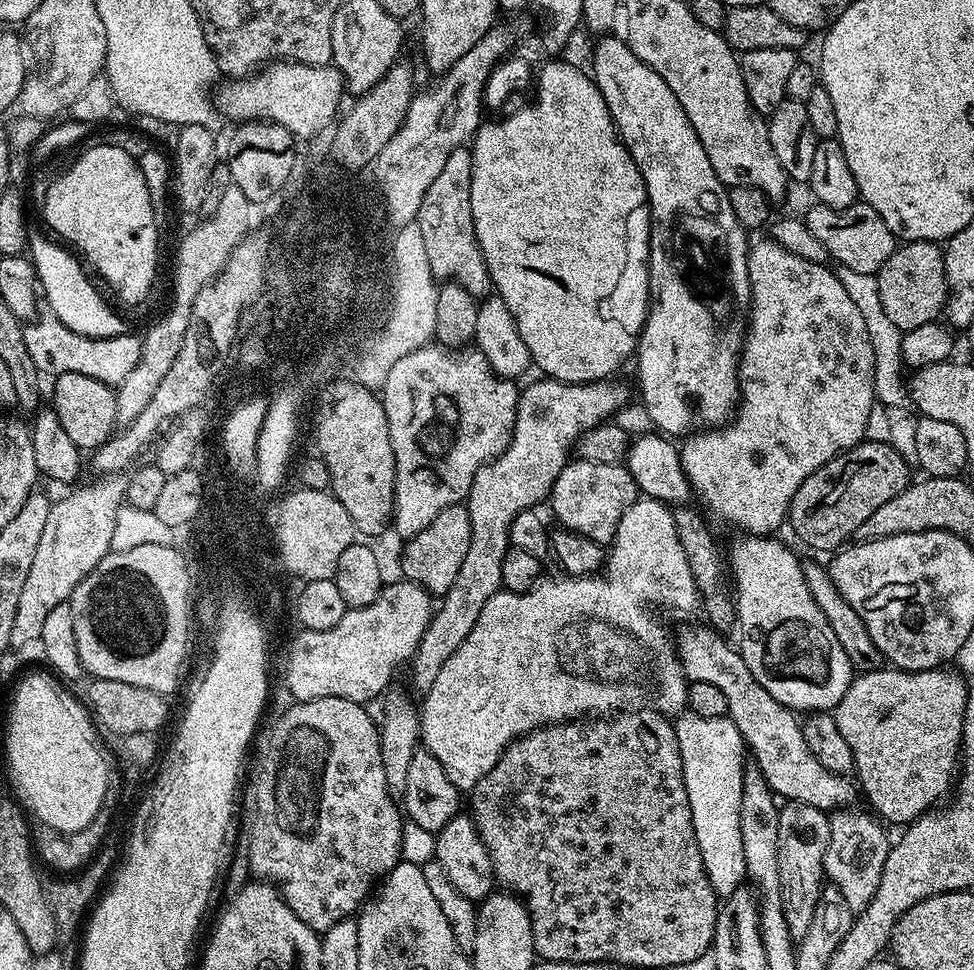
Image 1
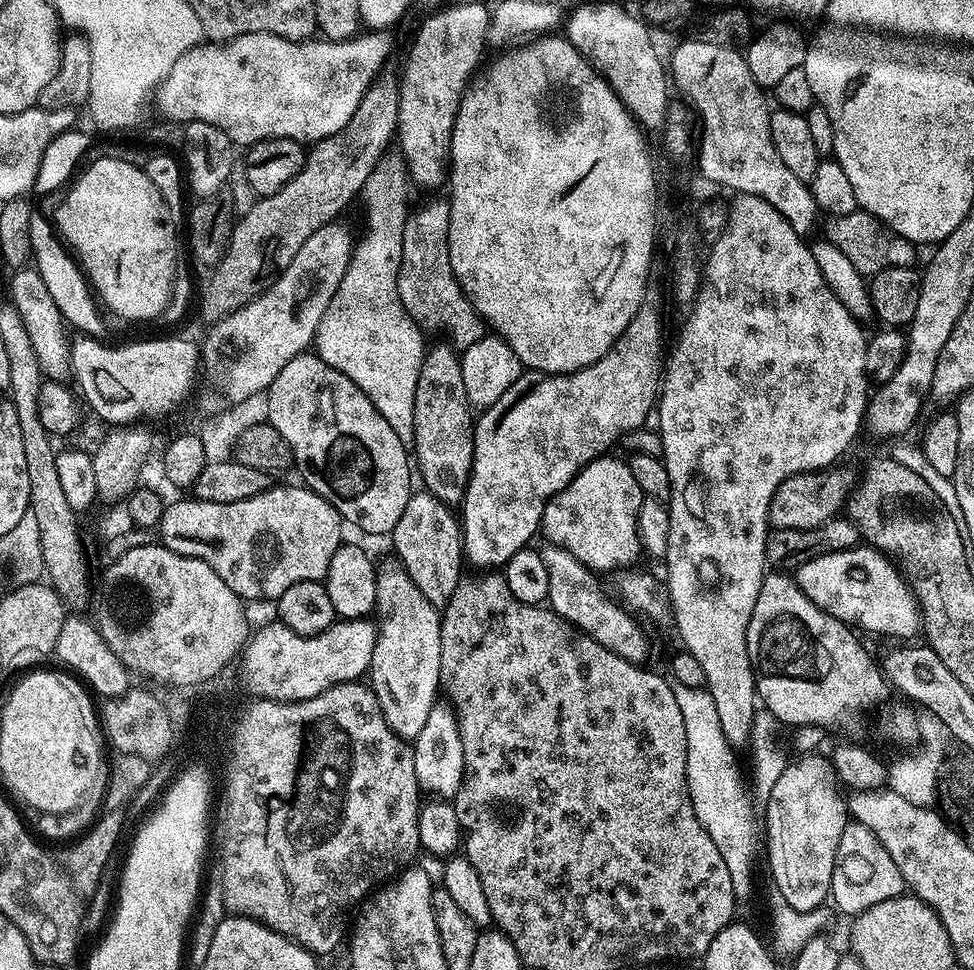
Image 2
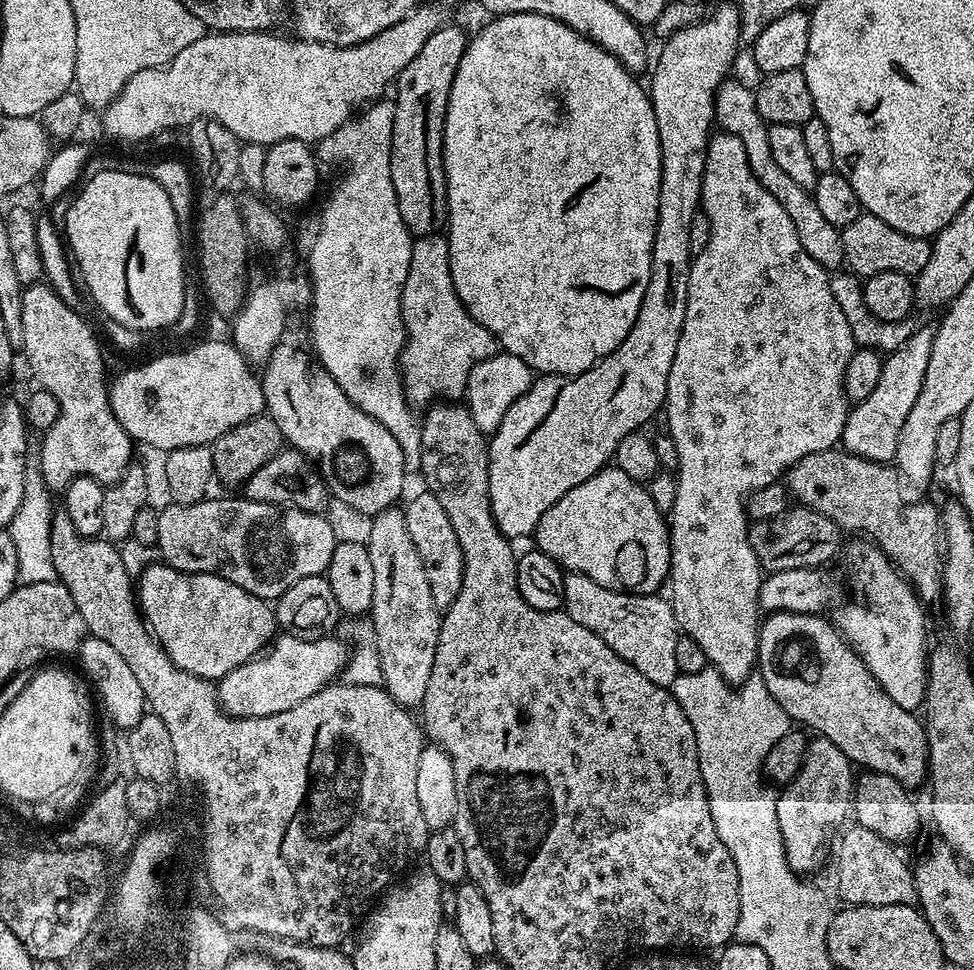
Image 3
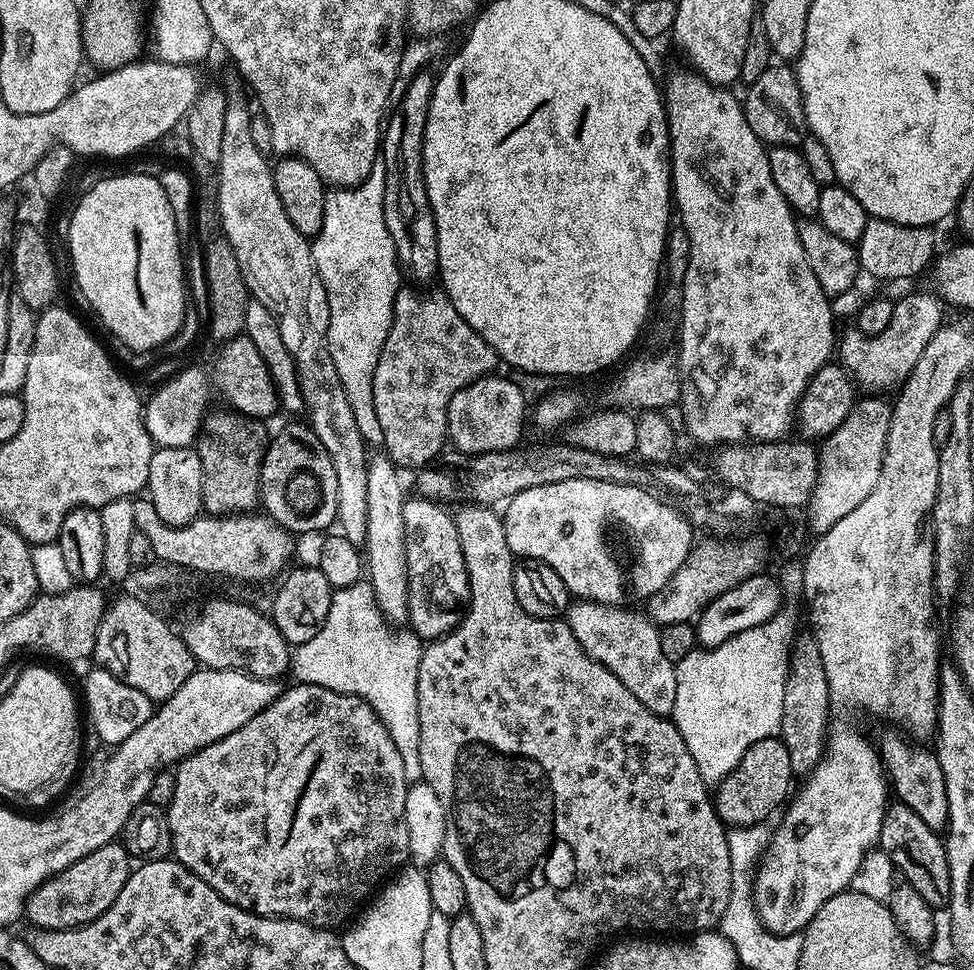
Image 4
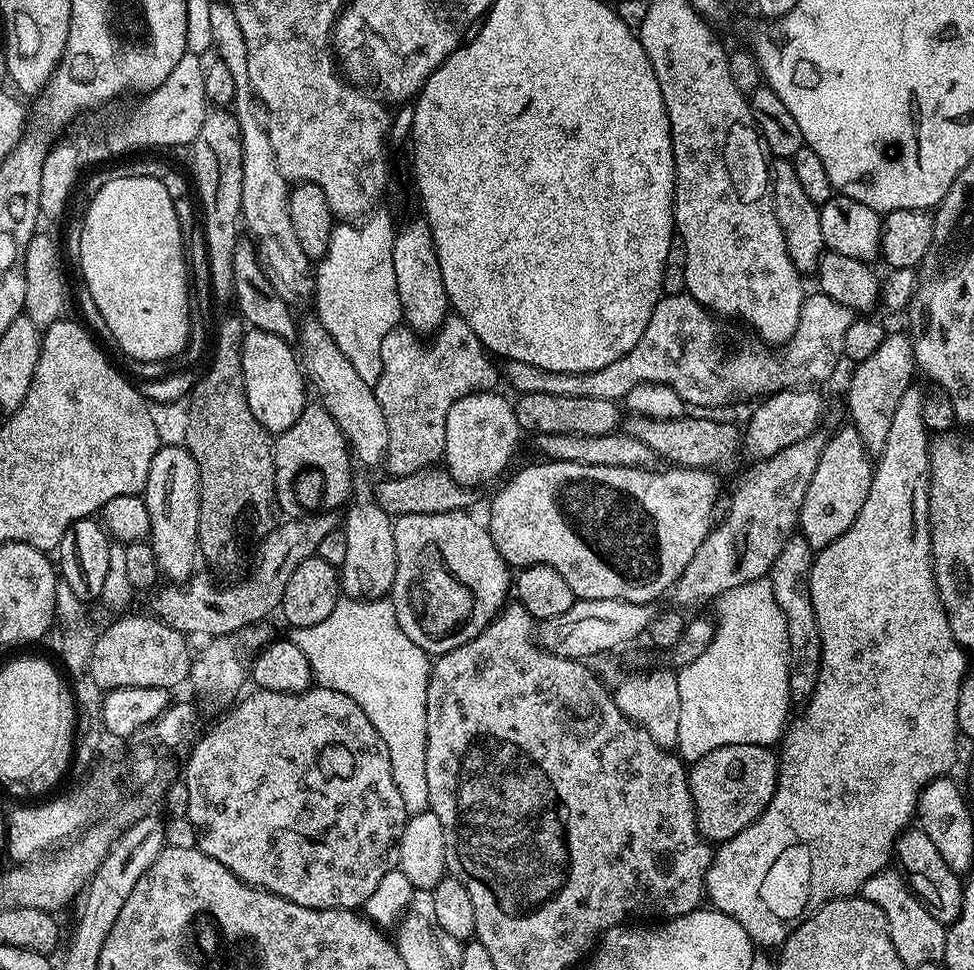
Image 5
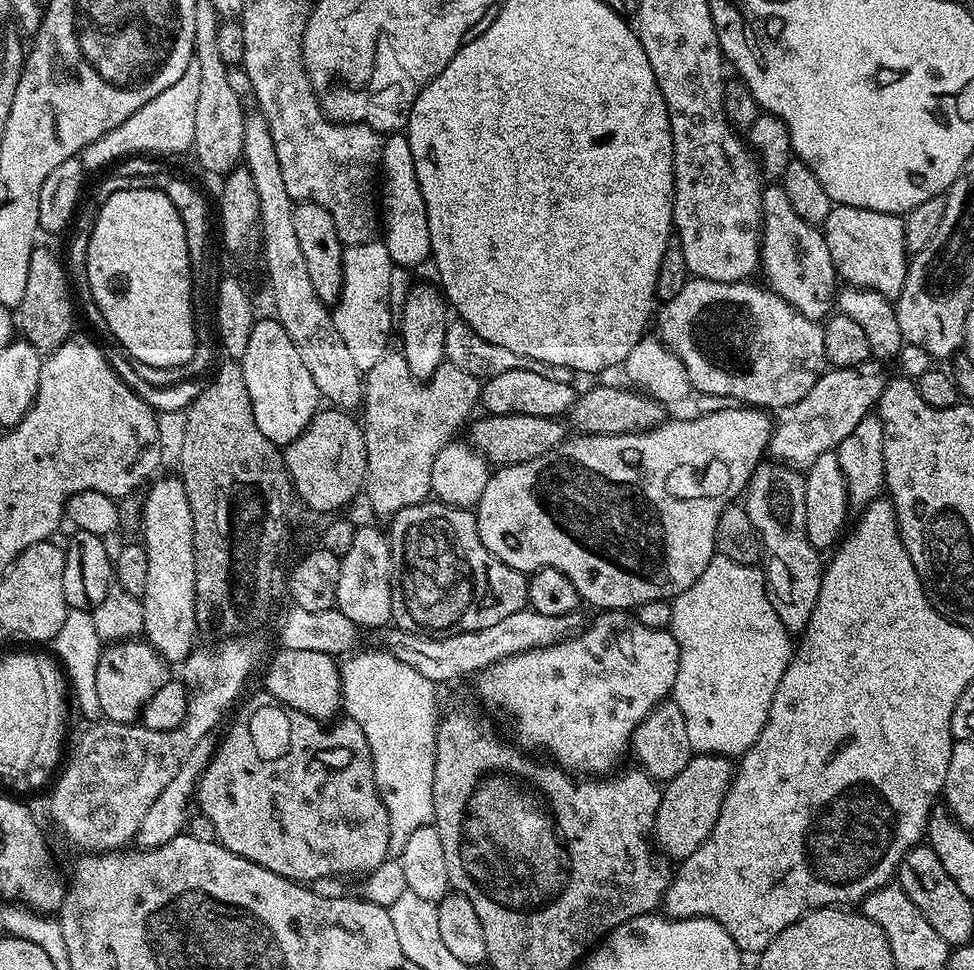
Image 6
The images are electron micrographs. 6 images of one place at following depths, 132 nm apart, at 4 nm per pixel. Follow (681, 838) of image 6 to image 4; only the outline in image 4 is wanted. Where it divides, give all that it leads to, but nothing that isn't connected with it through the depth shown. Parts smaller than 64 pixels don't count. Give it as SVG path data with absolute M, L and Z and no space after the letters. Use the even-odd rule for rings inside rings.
M775 736L760 739L747 748L735 770L717 785L714 794L716 811L725 825L731 827L759 825L764 822L764 818L785 803L790 794L788 790L792 779L794 773L790 766L790 754L783 740Z

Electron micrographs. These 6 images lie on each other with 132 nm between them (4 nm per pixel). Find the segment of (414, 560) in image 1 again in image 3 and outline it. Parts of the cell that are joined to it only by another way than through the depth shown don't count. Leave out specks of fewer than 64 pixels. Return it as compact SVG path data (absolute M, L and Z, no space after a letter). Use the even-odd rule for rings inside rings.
M420 490L420 493L409 502L403 505L402 511L406 518L406 530L410 532L410 538L418 550L418 558L422 558L422 570L426 574L426 582L430 584L430 598L434 598L437 609L448 608L454 602L458 590L462 586L462 546L458 546L458 537L454 535L454 526L450 526L450 518L446 518L446 510L442 510L438 498L426 490Z

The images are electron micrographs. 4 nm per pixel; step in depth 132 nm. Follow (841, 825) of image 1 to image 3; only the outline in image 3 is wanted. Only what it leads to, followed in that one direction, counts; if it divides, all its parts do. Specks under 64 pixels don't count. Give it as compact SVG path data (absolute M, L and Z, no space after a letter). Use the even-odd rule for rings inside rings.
M853 823L839 833L840 845L836 848L836 888L845 905L873 904L874 906L915 905L916 877L910 864L899 856L897 845L878 838L866 826Z

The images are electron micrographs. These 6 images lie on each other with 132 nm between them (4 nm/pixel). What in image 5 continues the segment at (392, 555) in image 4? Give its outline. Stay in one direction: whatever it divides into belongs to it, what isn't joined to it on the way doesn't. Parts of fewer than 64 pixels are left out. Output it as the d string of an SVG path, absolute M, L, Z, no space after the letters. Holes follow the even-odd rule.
M309 318L301 323L298 328L298 359L302 371L316 387L319 403L338 422L351 453L357 461L361 460L368 468L381 467L384 456L388 453L388 431L386 430L386 414L382 414L382 406L378 402L373 385L362 382L350 366L350 358L338 350L334 338L321 326L319 320Z

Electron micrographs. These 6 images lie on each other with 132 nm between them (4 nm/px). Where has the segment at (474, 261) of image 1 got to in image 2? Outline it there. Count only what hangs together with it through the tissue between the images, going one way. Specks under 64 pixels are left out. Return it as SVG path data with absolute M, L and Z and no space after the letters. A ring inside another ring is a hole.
M447 199L444 200L428 200L420 209L409 211L408 221L406 226L402 230L402 262L400 263L400 269L398 270L398 294L402 298L402 306L414 317L416 323L420 325L421 329L429 330L428 328L448 328L452 334L450 337L451 343L455 345L457 349L463 350L474 346L474 342L478 342L486 334L486 321L483 320L479 314L476 313L476 307L468 301L468 296L462 290L460 283L456 281L456 275L454 270L450 266L450 250L448 249L448 231L450 230L450 203Z

